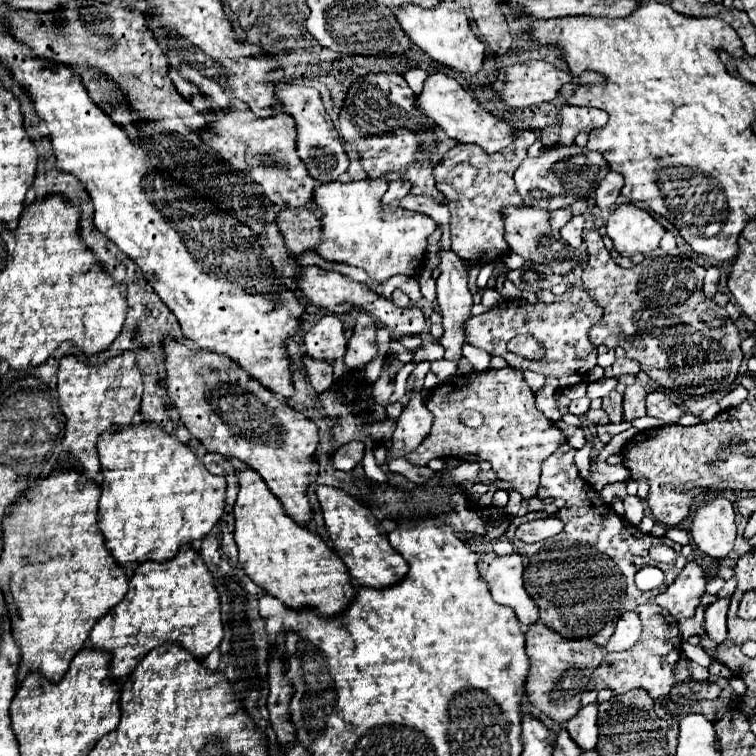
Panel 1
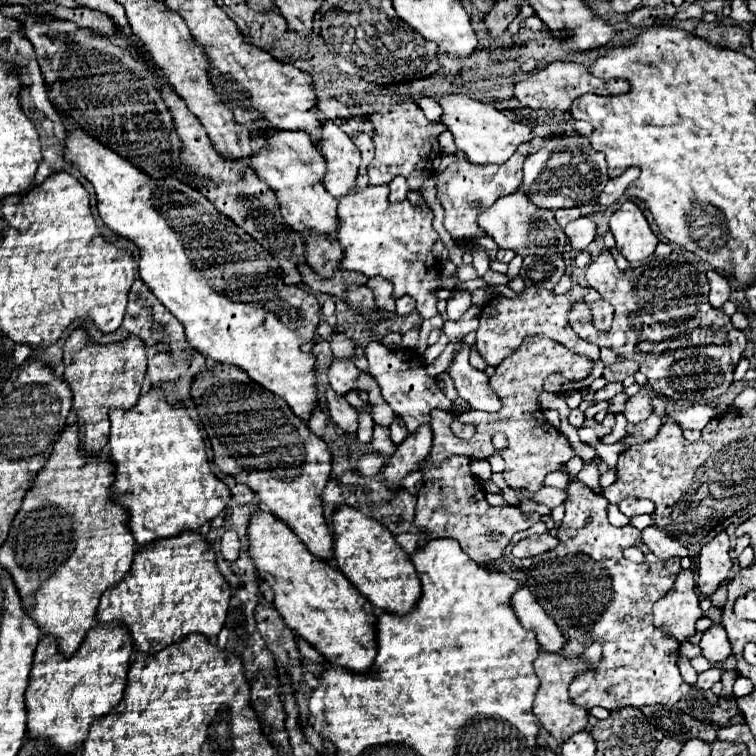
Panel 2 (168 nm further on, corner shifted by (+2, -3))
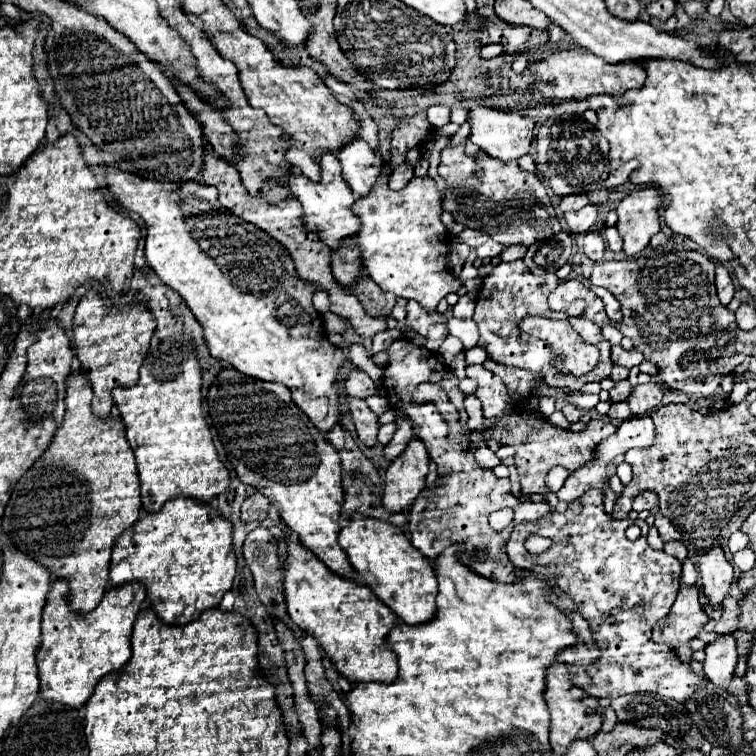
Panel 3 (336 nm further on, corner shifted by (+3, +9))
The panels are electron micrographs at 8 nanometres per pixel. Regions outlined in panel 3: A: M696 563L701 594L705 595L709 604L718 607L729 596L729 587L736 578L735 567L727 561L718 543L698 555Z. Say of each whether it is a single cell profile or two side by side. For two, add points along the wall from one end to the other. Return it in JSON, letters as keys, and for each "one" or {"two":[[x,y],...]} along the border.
{"A":"one"}

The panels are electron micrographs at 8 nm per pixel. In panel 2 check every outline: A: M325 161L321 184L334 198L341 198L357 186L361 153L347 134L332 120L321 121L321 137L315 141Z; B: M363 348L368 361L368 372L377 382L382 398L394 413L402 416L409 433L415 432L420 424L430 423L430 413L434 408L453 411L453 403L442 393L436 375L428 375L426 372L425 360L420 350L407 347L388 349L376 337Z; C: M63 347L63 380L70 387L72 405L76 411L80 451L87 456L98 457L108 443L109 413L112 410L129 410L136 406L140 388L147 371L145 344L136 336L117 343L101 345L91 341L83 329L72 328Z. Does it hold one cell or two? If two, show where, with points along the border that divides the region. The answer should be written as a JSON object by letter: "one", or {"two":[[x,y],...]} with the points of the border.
{"A":"one","B":"one","C":"one"}

